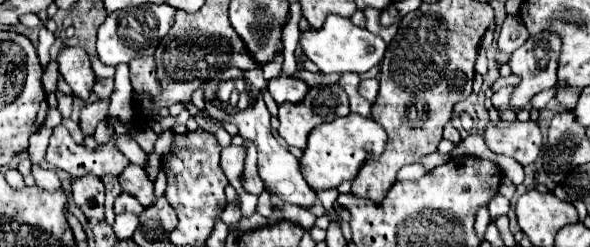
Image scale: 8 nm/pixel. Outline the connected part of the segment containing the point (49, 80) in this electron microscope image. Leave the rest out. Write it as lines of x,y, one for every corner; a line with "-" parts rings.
51,60
42,75
42,85
47,94
56,90
58,76
58,63

